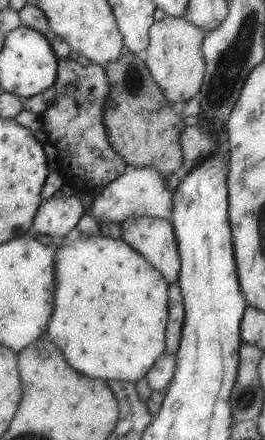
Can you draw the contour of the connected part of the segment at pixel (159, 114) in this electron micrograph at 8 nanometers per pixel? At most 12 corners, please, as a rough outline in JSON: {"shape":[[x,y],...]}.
{"shape":[[123,47],[105,64],[103,125],[128,168],[183,161],[177,105]]}

